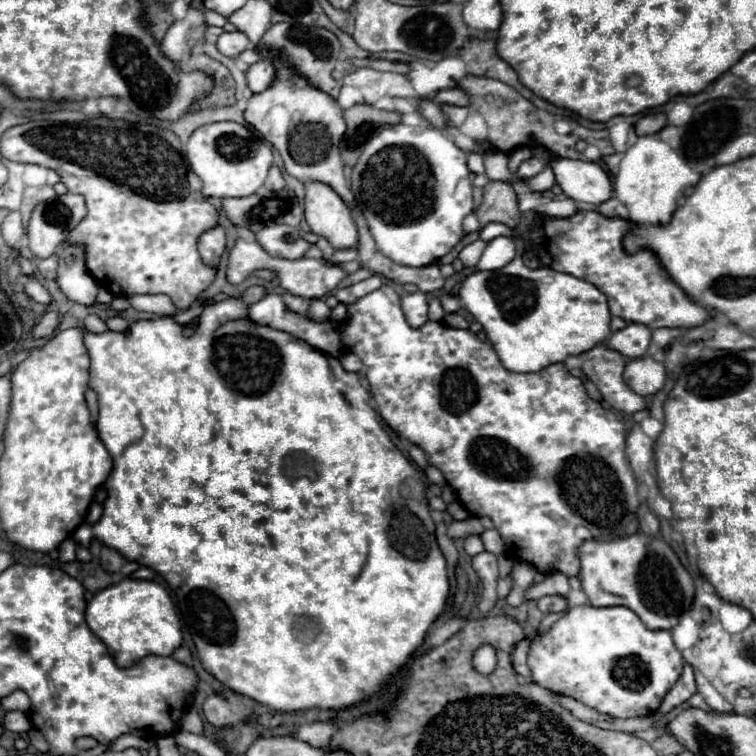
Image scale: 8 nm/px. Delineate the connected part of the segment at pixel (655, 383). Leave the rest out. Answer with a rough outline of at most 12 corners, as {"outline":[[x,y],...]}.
{"outline":[[649,357],[627,361],[623,379],[647,397],[663,389],[665,365]]}

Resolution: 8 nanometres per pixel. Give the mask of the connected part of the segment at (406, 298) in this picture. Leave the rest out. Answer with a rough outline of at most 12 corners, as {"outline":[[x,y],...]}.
{"outline":[[405,293],[401,309],[411,327],[427,323],[427,295]]}

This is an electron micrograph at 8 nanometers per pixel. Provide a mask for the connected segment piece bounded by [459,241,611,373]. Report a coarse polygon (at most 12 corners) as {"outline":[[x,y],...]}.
{"outline":[[526,243],[461,281],[463,307],[515,373],[607,341],[607,297]]}

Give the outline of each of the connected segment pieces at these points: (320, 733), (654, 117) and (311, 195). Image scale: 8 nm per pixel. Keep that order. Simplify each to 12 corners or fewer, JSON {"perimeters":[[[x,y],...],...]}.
{"perimeters":[[[331,721],[297,727],[291,737],[325,747],[337,727]],[[649,113],[635,125],[637,135],[655,135],[667,125],[665,113]],[[323,183],[305,189],[311,231],[335,249],[355,249],[357,227],[343,199]]]}

